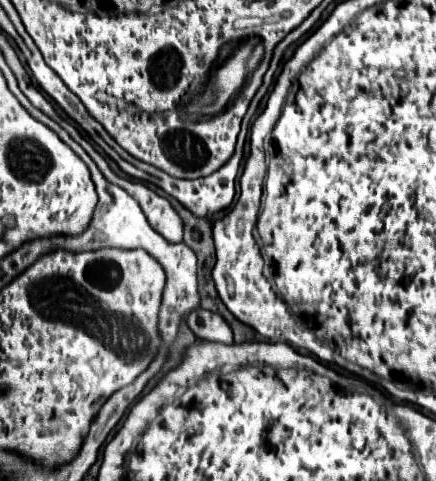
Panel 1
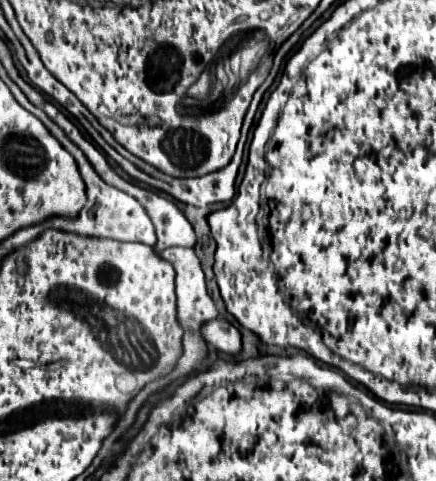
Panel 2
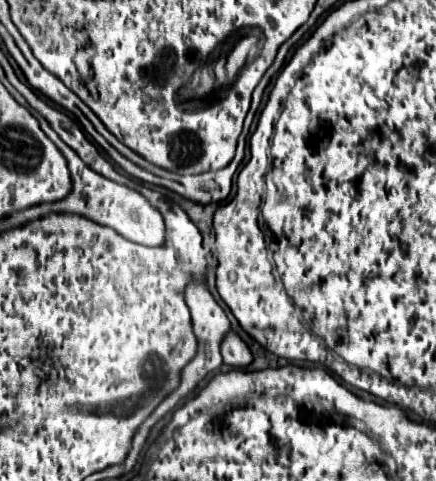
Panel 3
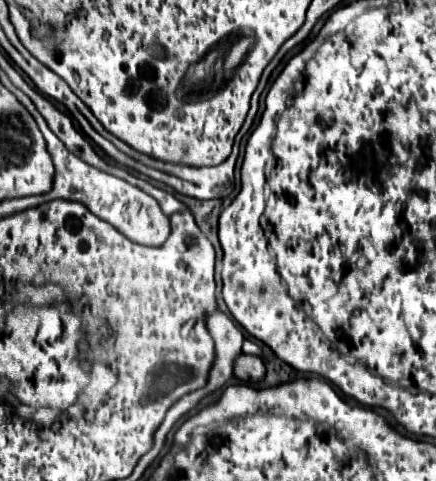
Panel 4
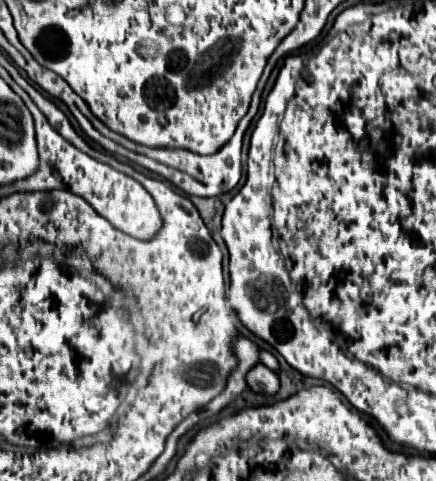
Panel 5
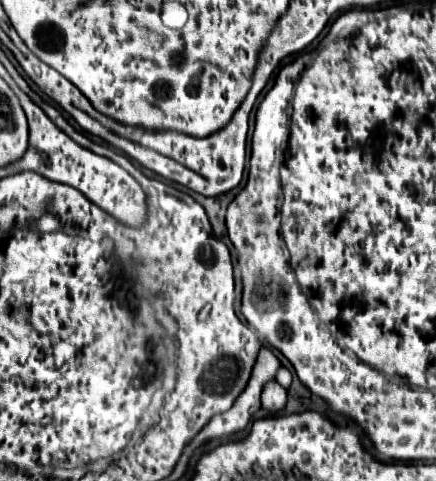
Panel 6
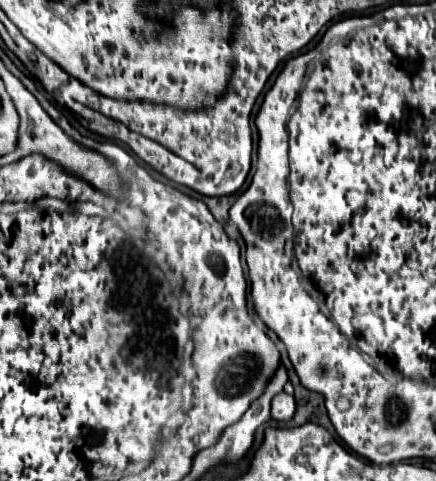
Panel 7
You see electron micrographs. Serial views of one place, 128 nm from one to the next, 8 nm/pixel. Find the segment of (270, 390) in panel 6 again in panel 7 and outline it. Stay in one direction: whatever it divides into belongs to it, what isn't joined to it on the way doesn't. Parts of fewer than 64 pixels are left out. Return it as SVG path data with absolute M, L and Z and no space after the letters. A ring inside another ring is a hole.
M280 392L272 398L272 418L274 420L290 420L294 416L294 410L296 410L296 404L294 404L294 398L286 392Z

